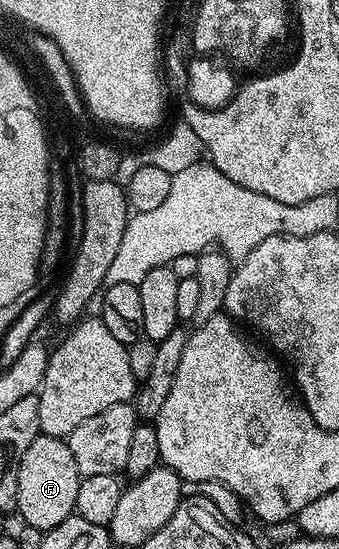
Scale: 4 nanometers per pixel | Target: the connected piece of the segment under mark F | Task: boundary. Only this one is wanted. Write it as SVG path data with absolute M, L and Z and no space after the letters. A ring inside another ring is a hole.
M39 433L36 441L24 449L24 457L20 457L20 497L18 498L17 514L22 515L21 522L28 527L35 527L42 532L52 530L60 521L75 514L76 489L80 489L84 476L76 469L76 461L72 458L72 449L65 439L57 439L51 435Z

